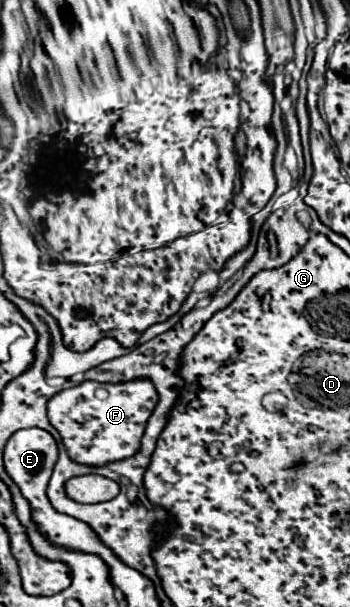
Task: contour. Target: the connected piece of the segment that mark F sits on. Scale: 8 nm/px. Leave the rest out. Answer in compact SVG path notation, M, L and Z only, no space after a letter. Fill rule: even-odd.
M132 379L122 383L84 381L72 389L56 393L48 401L48 417L58 429L70 459L92 467L104 467L104 463L128 459L140 451L140 439L156 403L156 387L152 387L148 379Z

